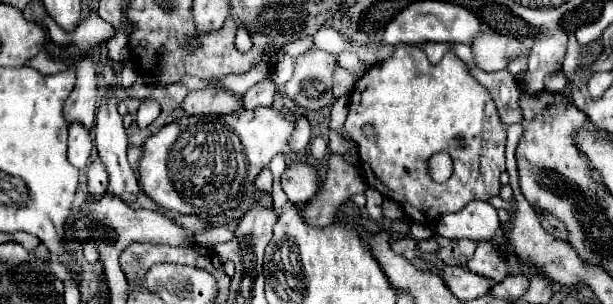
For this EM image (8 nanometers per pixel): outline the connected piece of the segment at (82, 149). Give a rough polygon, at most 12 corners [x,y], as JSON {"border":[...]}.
{"border":[[80,122],[70,124],[68,160],[86,168],[92,134]]}

